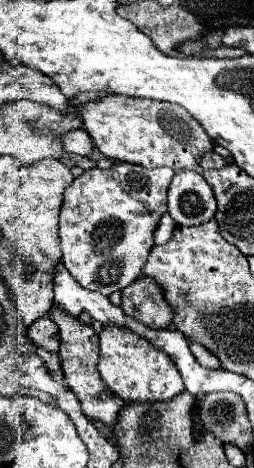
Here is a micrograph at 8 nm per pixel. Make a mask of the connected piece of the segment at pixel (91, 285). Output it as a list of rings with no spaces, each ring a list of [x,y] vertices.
[[[113,164],[109,170],[91,168],[85,170],[73,184],[63,192],[63,206],[59,214],[59,238],[65,268],[71,276],[87,290],[97,290],[105,296],[115,290],[123,290],[135,278],[141,276],[141,268],[153,248],[153,234],[163,214],[167,214],[167,186],[173,178],[171,168],[145,170],[135,164]]]

